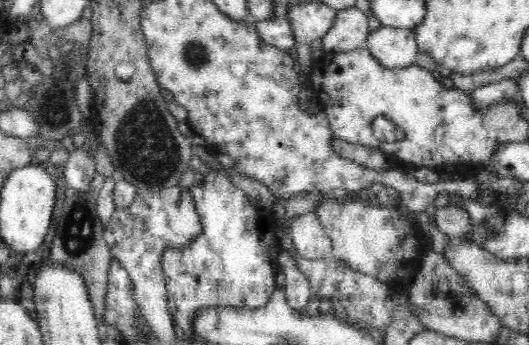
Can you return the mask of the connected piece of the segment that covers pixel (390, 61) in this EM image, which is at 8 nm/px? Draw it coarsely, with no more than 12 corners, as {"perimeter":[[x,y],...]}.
{"perimeter":[[381,25],[366,50],[385,69],[416,64],[413,29]]}

